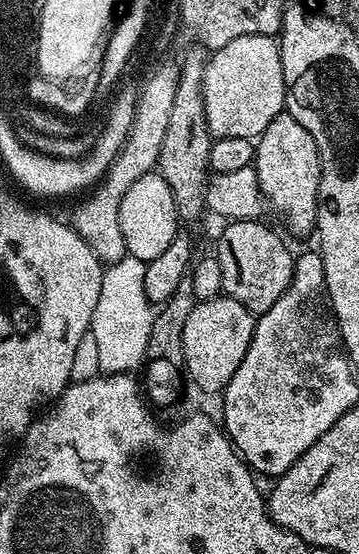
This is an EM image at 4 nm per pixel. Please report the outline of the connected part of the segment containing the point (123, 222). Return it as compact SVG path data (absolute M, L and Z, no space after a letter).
M154 171L143 175L132 187L127 187L123 195L123 203L119 203L119 227L123 230L123 243L128 256L148 263L151 259L159 259L173 240L179 236L179 218L175 199L171 195L171 187Z

